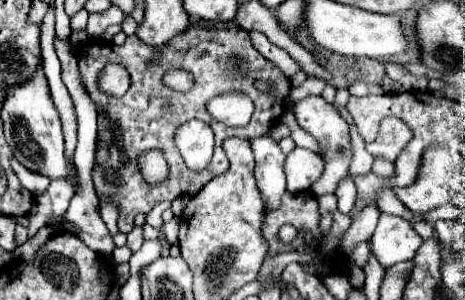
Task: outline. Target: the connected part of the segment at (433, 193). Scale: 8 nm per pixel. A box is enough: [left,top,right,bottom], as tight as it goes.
[393,146,448,214]

